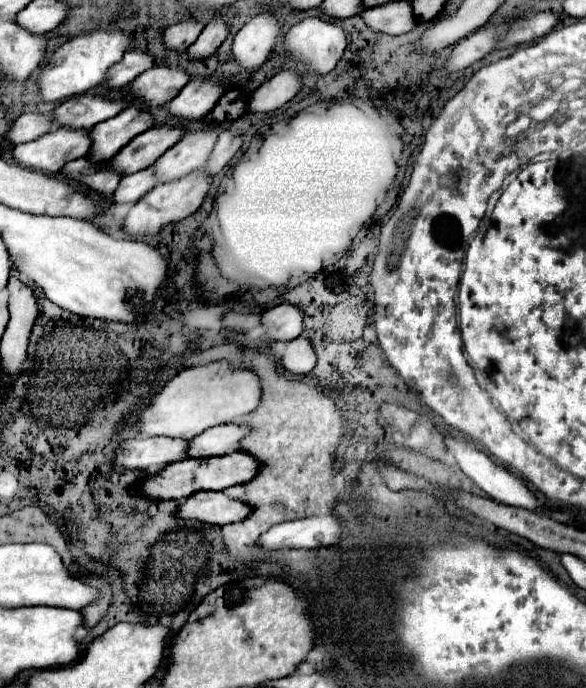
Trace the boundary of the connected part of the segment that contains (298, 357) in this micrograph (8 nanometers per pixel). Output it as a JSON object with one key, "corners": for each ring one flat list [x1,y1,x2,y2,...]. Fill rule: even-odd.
{"corners":[[297,337,289,341,283,353,283,365,295,375,309,373,317,365,317,353,313,349,313,343,307,337]]}

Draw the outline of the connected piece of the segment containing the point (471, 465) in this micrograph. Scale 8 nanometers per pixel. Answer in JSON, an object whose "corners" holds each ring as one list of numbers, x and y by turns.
{"corners":[[445,439,445,445,447,445,449,449,453,449,453,455,455,455,459,467,463,469,463,473,469,475,469,477,475,481,475,485,479,485,491,499,495,499,495,501,499,501,499,503,503,503,503,505,525,507,525,509,529,509,529,511,541,513,541,507,539,507,535,495,527,489,527,485,525,485,521,479,517,479,513,473,509,473,507,469,497,467,485,453,477,451,473,445,469,445,469,443,461,441,461,439]]}

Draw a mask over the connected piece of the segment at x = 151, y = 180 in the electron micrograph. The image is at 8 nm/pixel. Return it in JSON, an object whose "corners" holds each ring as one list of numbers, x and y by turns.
{"corners":[[147,167,145,171,137,171,133,175,125,175,113,193,115,203,135,203,145,193,149,193,157,185,157,179,153,175,153,167]]}

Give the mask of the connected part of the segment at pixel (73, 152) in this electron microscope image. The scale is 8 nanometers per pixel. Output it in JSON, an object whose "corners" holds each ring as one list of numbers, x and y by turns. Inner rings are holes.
{"corners":[[59,127,35,141,17,145,13,149,13,159,29,169,57,173,69,161,85,157,89,149,91,149,89,129]]}

